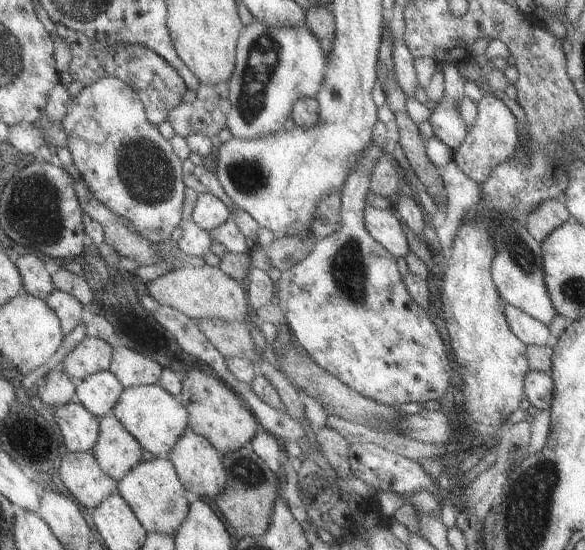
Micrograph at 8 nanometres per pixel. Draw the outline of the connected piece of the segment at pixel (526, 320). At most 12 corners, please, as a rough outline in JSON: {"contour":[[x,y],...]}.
{"contour":[[504,303],[511,332],[527,346],[552,344],[549,327]]}

